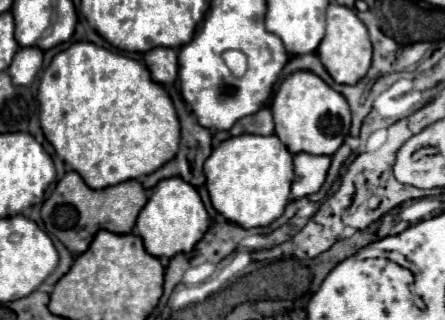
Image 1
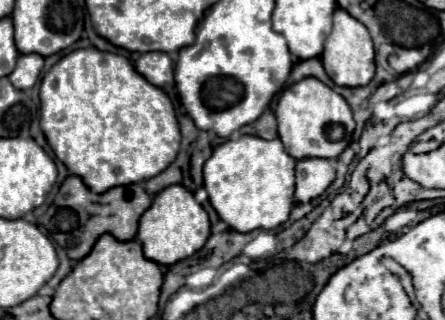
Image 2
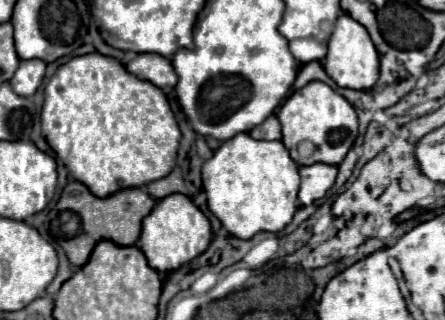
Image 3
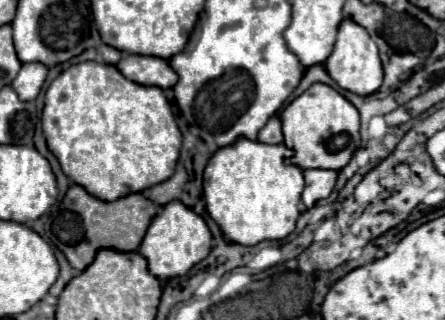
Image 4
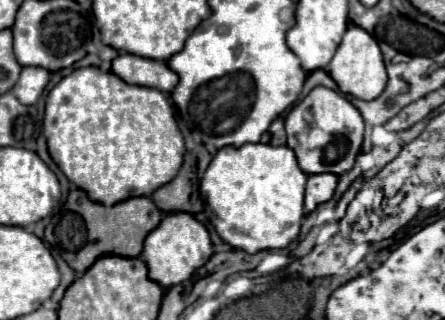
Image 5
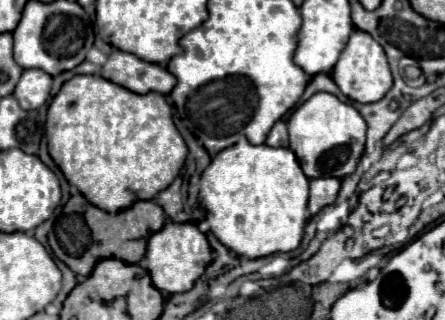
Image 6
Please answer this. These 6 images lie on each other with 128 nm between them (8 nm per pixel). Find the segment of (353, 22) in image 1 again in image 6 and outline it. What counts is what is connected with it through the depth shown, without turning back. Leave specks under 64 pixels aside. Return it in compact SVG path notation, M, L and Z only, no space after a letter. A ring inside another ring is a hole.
M354 30L350 34L348 44L332 70L332 78L342 90L342 94L356 102L376 102L392 88L392 74L384 50L380 48L380 44L376 44L376 40L372 40L372 36L368 36L368 32L360 30Z

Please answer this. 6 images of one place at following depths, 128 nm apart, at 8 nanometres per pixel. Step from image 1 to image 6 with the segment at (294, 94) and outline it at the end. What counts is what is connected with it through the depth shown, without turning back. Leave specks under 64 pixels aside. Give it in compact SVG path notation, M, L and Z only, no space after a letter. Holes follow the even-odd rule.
M316 92L312 98L300 104L288 118L288 132L290 150L296 154L308 178L344 178L352 174L364 152L366 142L366 122L360 112L328 92Z

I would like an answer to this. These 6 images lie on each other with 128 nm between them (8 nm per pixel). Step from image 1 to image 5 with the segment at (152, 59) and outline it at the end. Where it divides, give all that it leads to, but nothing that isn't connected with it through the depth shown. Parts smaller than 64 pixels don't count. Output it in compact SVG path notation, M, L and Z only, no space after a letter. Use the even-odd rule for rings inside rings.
M120 54L112 60L112 72L118 74L128 84L158 88L170 92L178 84L178 76L162 60L150 60L134 54Z

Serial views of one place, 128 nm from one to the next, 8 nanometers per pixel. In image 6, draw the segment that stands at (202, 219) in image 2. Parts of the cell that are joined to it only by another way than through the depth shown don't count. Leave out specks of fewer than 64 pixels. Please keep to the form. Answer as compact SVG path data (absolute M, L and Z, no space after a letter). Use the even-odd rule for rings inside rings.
M166 222L164 228L150 236L144 266L150 272L152 284L164 294L186 292L192 288L196 278L204 274L204 268L212 260L212 250L206 236L192 222Z

